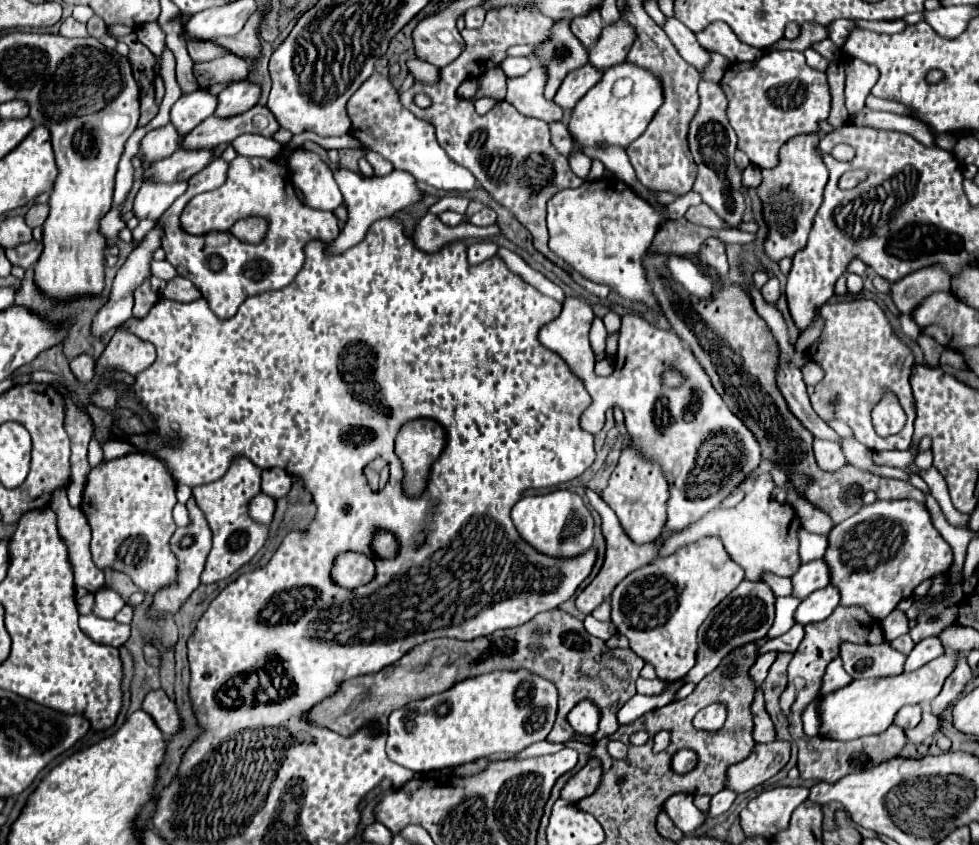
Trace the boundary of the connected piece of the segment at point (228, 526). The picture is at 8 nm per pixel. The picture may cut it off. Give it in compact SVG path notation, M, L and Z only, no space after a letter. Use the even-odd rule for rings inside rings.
M236 456L236 460L230 464L228 472L220 480L194 487L192 490L198 508L205 514L214 534L214 544L202 572L204 584L230 578L246 562L250 562L252 556L264 546L268 536L268 526L258 524L248 516L248 502L260 492L260 472L262 470L258 470L258 466L250 464L248 460L244 460L244 456Z

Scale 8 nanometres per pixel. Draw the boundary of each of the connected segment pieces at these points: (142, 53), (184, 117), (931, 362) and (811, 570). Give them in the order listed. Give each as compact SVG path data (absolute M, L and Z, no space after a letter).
M126 34L120 38L122 42L128 44L130 54L128 60L134 70L134 78L140 86L140 118L138 127L145 126L158 113L158 106L154 104L154 66L156 66L156 56L136 38L136 34Z
M196 90L190 94L182 94L178 102L172 106L170 122L178 130L180 136L186 136L192 128L196 128L202 120L214 114L216 110L216 96L208 94L206 90Z
M920 334L920 338L918 338L918 344L920 344L920 348L924 350L924 356L926 356L926 364L928 366L938 366L938 356L940 356L940 352L944 350L942 346L938 346L932 338L928 338L928 336L922 336Z
M812 560L808 564L802 564L798 572L792 576L792 586L794 592L792 596L798 600L804 600L810 596L814 590L826 588L830 584L830 572L824 560Z

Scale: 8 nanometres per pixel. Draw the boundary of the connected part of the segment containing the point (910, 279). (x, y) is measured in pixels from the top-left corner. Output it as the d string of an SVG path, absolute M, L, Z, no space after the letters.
M932 264L930 268L922 268L898 282L892 282L890 296L900 312L910 314L912 308L918 306L928 294L946 288L950 290L950 274L942 268L942 264Z

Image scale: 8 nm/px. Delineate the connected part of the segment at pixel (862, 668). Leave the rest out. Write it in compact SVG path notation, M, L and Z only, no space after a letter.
M888 642L882 644L842 644L840 656L844 660L844 670L852 678L884 678L902 674L906 656L894 650Z

